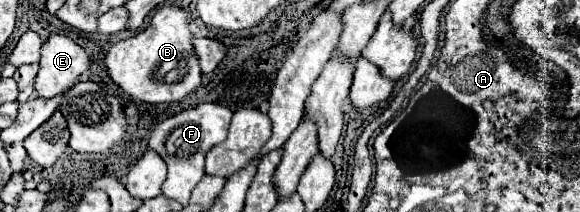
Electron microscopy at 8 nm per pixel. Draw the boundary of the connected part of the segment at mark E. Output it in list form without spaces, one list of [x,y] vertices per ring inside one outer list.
[[[52,35],[42,45],[42,57],[34,77],[34,91],[40,97],[56,97],[74,85],[88,71],[90,61],[82,47],[66,35]]]

